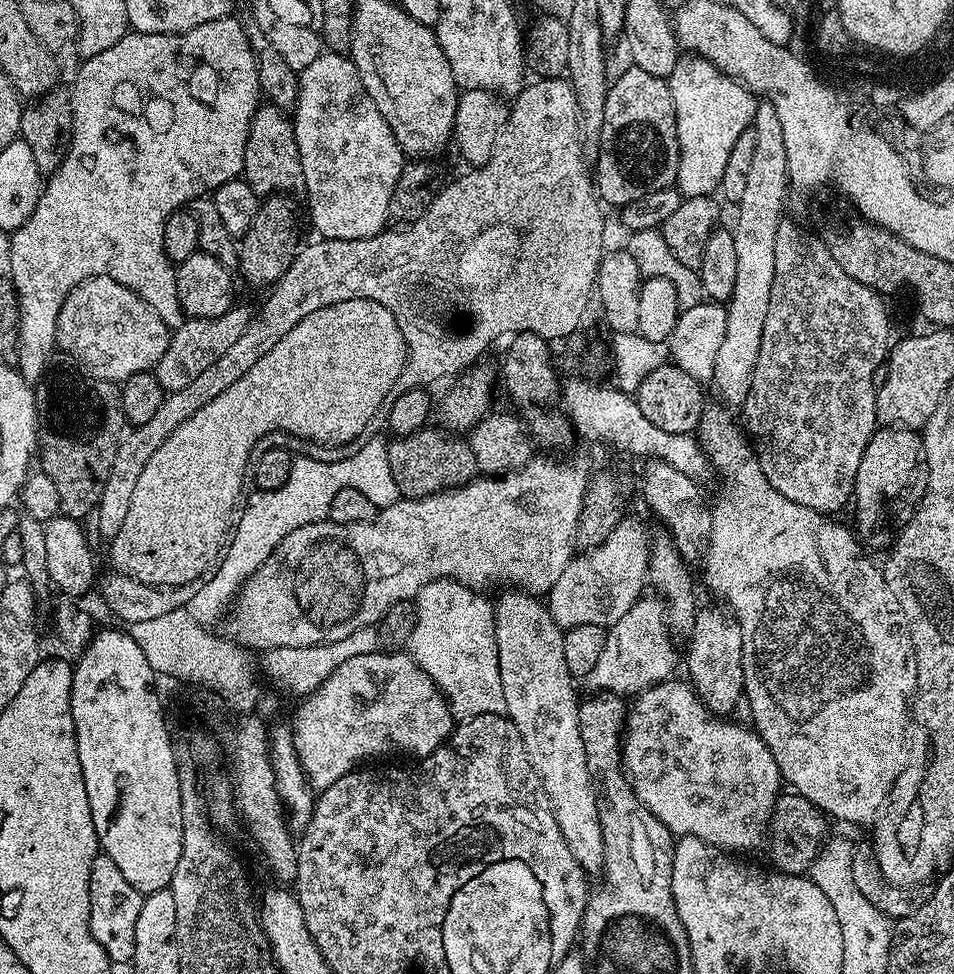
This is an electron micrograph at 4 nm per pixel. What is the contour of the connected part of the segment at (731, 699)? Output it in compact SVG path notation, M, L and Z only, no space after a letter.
M701 607L688 639L688 676L696 696L715 716L727 717L736 707L741 707L744 696L744 640L746 633L740 628L735 616L723 607Z

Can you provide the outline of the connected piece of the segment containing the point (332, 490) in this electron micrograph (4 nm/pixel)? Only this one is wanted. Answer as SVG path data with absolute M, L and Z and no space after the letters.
M371 436L359 445L361 448L357 452L353 451L346 459L338 462L322 462L307 454L297 455L290 466L290 478L286 478L286 482L278 490L256 490L249 500L247 497L243 501L235 517L230 539L218 563L207 578L200 580L194 598L186 602L184 608L190 618L194 618L194 622L212 626L224 611L225 615L240 587L256 573L262 562L266 562L266 558L272 556L272 552L282 542L282 538L286 538L286 534L294 534L298 526L310 526L319 520L328 519L330 502L334 502L334 494L338 494L338 490L362 490L362 494L366 494L366 498L374 502L377 510L389 508L401 499L398 486L394 482L394 474L390 474L389 441L380 436Z

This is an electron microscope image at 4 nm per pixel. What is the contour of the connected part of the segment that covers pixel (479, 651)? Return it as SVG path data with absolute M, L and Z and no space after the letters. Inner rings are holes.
M435 580L422 586L414 598L416 621L407 651L444 693L456 722L470 716L506 713L494 634L494 604L484 596L487 595L462 586L457 580Z

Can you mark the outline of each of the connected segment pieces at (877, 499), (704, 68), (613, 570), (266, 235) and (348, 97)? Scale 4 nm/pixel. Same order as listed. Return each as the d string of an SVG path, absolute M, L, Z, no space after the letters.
M881 427L872 435L862 454L862 462L858 462L854 493L854 508L856 504L854 528L861 541L868 542L871 536L879 534L880 527L884 524L884 511L887 510L888 503L903 488L905 490L909 487L909 480L917 471L921 460L922 440L913 429Z
M695 54L681 55L666 79L670 98L674 102L676 133L680 143L675 187L680 189L680 195L684 198L712 196L720 187L722 173L726 171L726 162L730 159L730 150L734 150L734 142L738 142L738 134L752 127L757 97L739 80Z
M621 519L612 526L608 537L600 544L591 545L581 554L573 555L572 560L562 570L558 582L546 593L548 613L554 622L567 630L578 626L602 626L609 629L630 606L641 599L648 580L648 545L650 532L636 520Z
M288 194L263 197L258 214L254 214L254 222L250 222L250 230L239 237L238 272L244 275L246 283L256 288L268 290L278 283L301 247L300 220L296 217L296 204L292 200L295 199Z
M331 50L321 51L320 56L314 58L314 62L310 62L310 66L306 66L306 70L302 70L298 74L298 79L300 89L291 122L298 142L298 154L302 158L302 174L304 175L302 192L303 195L308 195L308 216L312 219L313 226L316 227L317 233L315 235L326 240L361 240L376 236L385 231L386 225L389 223L390 194L394 194L394 182L398 182L398 174L402 174L404 169L405 154L398 146L386 118L382 118L382 114L378 114L378 106L374 106L370 94L362 86L362 78L358 78L358 70L354 66L354 62L347 55Z

